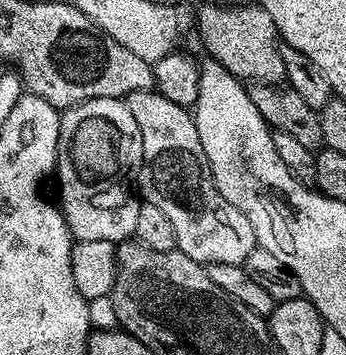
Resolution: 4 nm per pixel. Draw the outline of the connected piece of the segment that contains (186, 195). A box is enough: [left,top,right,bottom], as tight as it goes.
[125,90,257,266]

